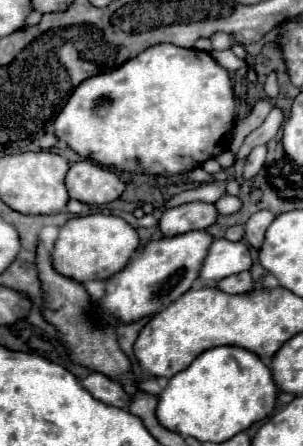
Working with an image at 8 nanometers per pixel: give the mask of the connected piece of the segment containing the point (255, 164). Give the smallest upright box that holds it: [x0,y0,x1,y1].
[242,146,266,180]

